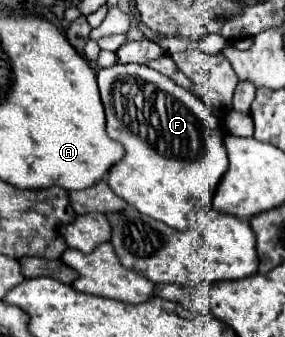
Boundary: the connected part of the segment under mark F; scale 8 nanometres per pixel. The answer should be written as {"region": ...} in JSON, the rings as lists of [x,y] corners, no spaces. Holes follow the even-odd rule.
{"region":[[[114,64],[102,68],[98,86],[106,110],[108,136],[122,142],[126,150],[124,160],[108,174],[108,186],[138,212],[176,230],[186,230],[195,221],[196,208],[211,205],[216,188],[228,170],[224,134],[214,132],[220,126],[218,118],[208,112],[206,104],[196,94],[176,86],[172,80],[144,64]],[[126,76],[134,78],[140,86],[140,98],[136,98],[136,104],[140,102],[140,122],[134,102],[128,104],[126,112],[124,106],[116,106],[114,100],[114,86]],[[106,78],[114,80],[108,84]]]}

